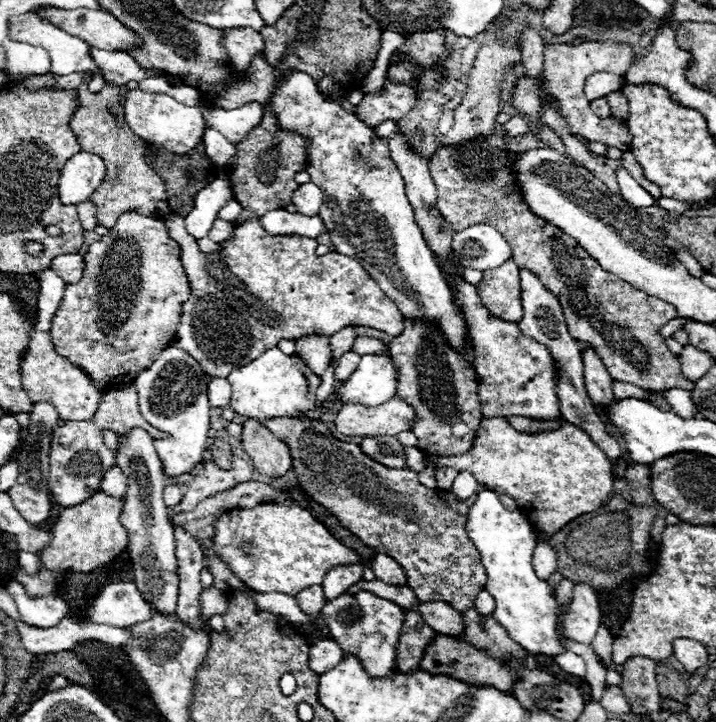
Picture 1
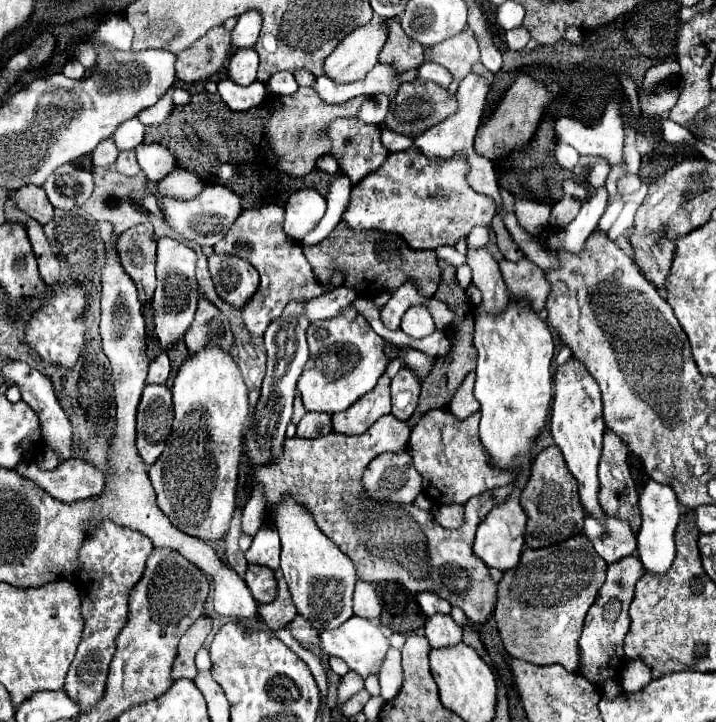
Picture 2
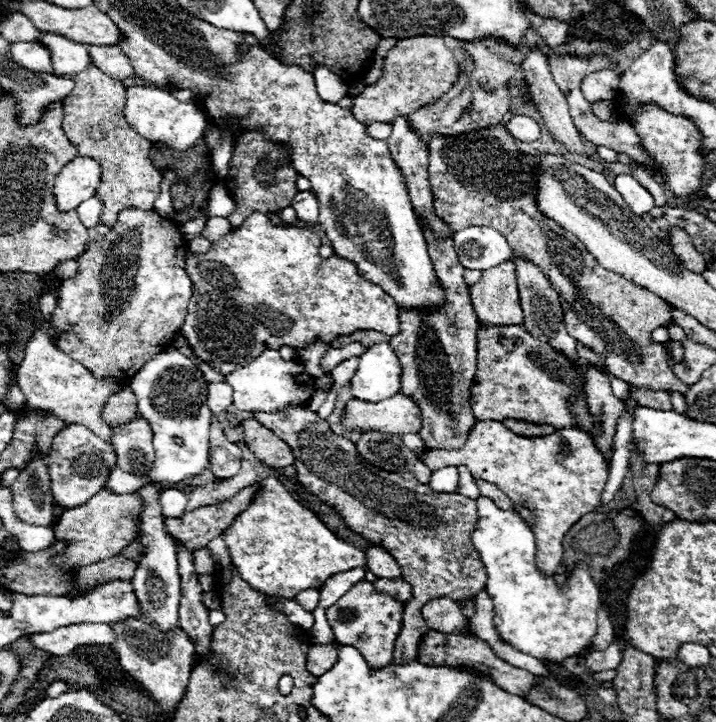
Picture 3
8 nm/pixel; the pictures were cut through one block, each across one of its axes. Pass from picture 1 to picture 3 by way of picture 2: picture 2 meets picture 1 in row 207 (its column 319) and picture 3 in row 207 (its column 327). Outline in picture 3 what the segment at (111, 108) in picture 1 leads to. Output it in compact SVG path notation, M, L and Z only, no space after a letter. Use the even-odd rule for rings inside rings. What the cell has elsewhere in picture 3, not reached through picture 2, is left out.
M90 66L84 72L74 74L76 86L66 98L64 108L64 132L78 148L82 156L94 156L102 164L102 184L98 184L98 200L104 204L100 222L112 226L116 216L124 208L152 210L160 196L162 174L150 162L152 142L138 136L124 120L126 86Z

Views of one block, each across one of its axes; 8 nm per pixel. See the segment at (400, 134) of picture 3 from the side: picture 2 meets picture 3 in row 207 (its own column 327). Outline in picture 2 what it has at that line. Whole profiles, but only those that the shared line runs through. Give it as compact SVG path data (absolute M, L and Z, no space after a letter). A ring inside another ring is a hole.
M306 412L306 416L300 420L296 436L300 438L318 438L332 432L332 420L324 412Z

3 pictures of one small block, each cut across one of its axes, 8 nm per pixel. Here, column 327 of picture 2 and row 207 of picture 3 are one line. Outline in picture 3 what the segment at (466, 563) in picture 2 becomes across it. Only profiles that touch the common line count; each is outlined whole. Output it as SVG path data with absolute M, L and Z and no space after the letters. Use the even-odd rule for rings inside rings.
M496 124L484 130L466 132L458 138L440 138L434 136L428 150L428 176L432 182L434 192L434 208L438 216L450 224L450 228L460 230L470 224L486 224L494 230L502 232L510 246L514 248L514 254L518 258L528 258L534 266L538 266L548 278L554 290L560 296L560 304L564 310L564 322L578 342L586 344L598 356L602 358L606 370L612 376L618 376L620 380L626 380L634 386L648 388L648 390L664 390L664 392L686 392L690 388L682 380L676 378L672 372L672 366L668 362L668 354L664 344L650 342L650 334L664 324L672 322L672 308L668 302L658 298L656 294L634 286L632 282L624 280L622 276L604 270L596 258L584 248L584 244L564 228L560 228L554 220L546 218L542 212L538 212L534 202L534 180L532 180L532 156L522 154L516 150L514 138L508 134L504 124Z

